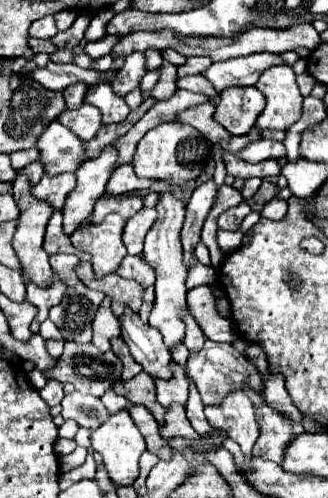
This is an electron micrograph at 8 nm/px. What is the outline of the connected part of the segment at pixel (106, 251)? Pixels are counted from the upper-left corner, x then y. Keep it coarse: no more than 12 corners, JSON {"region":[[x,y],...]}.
{"region":[[108,215],[72,233],[72,245],[92,255],[96,277],[118,269],[128,255],[126,219]]}

